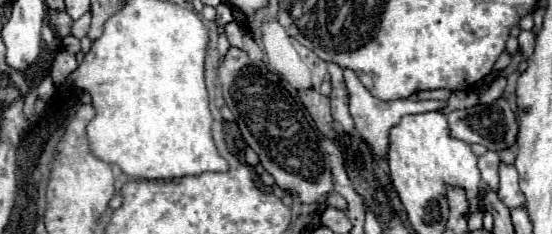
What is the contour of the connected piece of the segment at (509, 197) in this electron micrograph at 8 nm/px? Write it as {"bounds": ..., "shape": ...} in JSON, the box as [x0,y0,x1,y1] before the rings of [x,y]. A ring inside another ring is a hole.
{"bounds":[497,161,525,209],"shape":[[[503,161],[499,165],[499,191],[497,191],[497,195],[501,197],[501,201],[509,209],[525,205],[525,195],[521,193],[519,183],[517,183],[517,169],[513,165],[503,163]]]}

